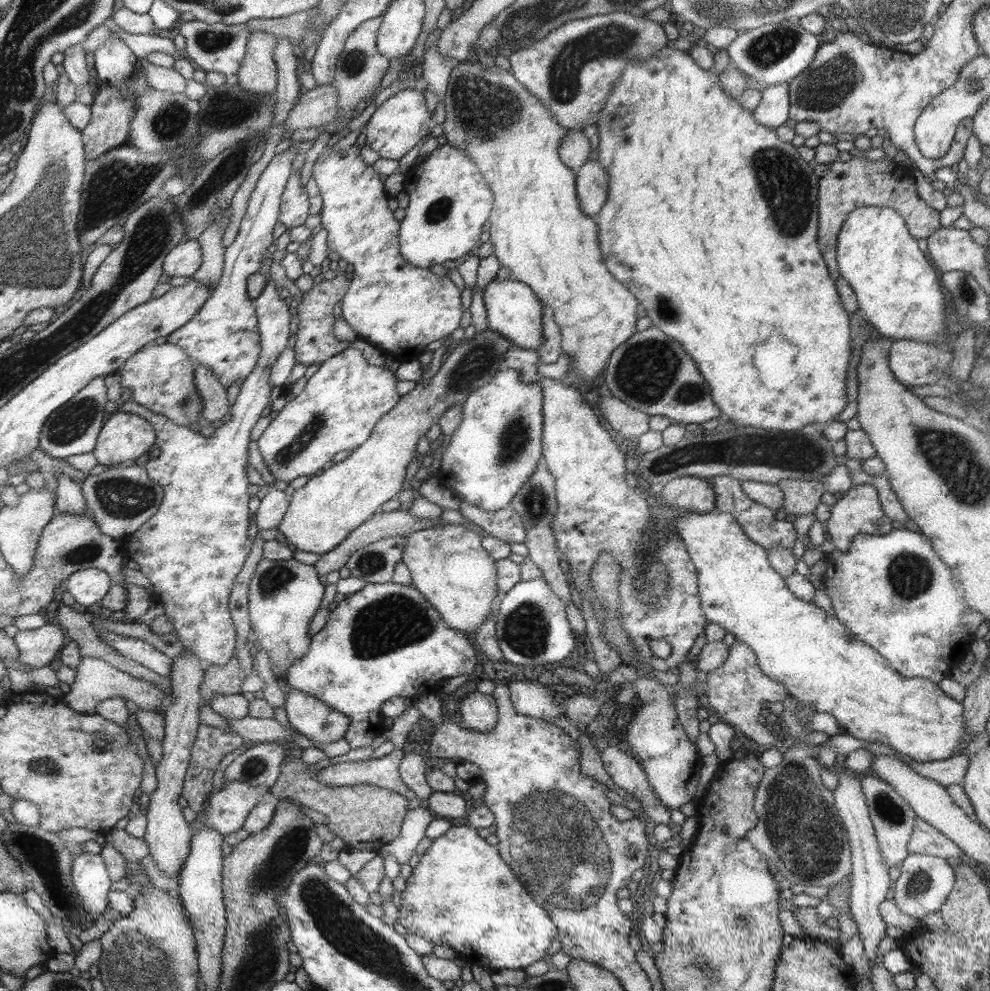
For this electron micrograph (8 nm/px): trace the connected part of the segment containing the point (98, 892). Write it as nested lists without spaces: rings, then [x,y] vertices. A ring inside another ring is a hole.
[[[83,853],[75,860],[75,881],[79,893],[83,896],[85,907],[89,912],[92,926],[102,912],[110,906],[112,878],[108,872],[108,864],[100,854]]]

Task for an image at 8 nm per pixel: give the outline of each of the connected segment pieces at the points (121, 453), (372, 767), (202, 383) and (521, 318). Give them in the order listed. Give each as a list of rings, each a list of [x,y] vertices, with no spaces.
[[[120,411],[106,422],[94,453],[104,468],[126,460],[138,460],[153,450],[156,442],[157,429],[149,419]]]
[[[395,748],[390,754],[374,760],[350,760],[329,765],[316,772],[314,779],[318,779],[324,786],[376,785],[397,791],[406,795],[406,798],[414,798],[412,790],[400,779],[400,763],[406,753],[404,748]]]
[[[206,365],[196,366],[194,382],[203,398],[203,418],[213,422],[215,425],[221,424],[231,411],[228,401],[228,389],[223,385],[218,375]]]
[[[508,278],[494,279],[484,290],[483,299],[487,310],[487,321],[492,330],[512,341],[516,347],[536,351],[542,342],[543,305],[525,282]]]

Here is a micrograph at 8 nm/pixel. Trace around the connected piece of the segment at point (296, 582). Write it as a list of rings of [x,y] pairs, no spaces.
[[[262,558],[249,584],[249,615],[256,645],[269,652],[272,666],[279,668],[278,680],[287,684],[288,668],[309,652],[308,626],[316,614],[322,598],[324,584],[314,572],[314,565],[298,560],[266,560]]]

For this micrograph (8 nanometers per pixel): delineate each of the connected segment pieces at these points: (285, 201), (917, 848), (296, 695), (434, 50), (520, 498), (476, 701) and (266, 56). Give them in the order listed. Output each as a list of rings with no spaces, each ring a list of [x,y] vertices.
[[[294,173],[289,178],[289,184],[281,198],[280,220],[290,229],[302,226],[308,218],[310,201],[305,188],[302,188],[300,174]]]
[[[917,818],[915,827],[907,844],[909,854],[928,854],[940,858],[966,858],[961,847],[953,841],[946,838],[937,827],[932,827],[925,820]]]
[[[293,687],[286,696],[286,714],[298,732],[315,744],[328,744],[345,738],[350,726],[350,719],[345,714]]]
[[[438,41],[428,50],[424,50],[425,63],[422,79],[427,83],[426,90],[443,98],[448,89],[450,74],[460,61],[450,57],[442,57],[442,53],[438,53]]]
[[[539,462],[538,468],[534,469],[532,476],[518,490],[517,497],[513,499],[508,510],[518,514],[524,530],[529,532],[524,542],[527,546],[529,559],[534,562],[534,565],[541,568],[542,575],[553,587],[553,591],[568,605],[572,594],[566,578],[566,569],[562,566],[564,561],[560,552],[558,552],[558,545],[553,532],[557,521],[556,512],[558,509],[556,488],[554,487],[556,487],[555,476],[552,476],[552,473],[543,462]]]
[[[480,693],[468,694],[460,703],[464,727],[473,730],[490,732],[498,722],[498,707],[492,695]]]
[[[266,32],[254,33],[249,40],[244,64],[238,73],[238,86],[246,92],[265,95],[277,90],[278,72],[274,59],[277,37]]]

